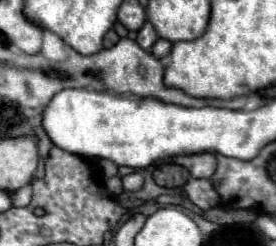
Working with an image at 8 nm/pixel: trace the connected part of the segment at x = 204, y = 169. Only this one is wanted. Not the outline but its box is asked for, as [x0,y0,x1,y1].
[171,155,217,179]

